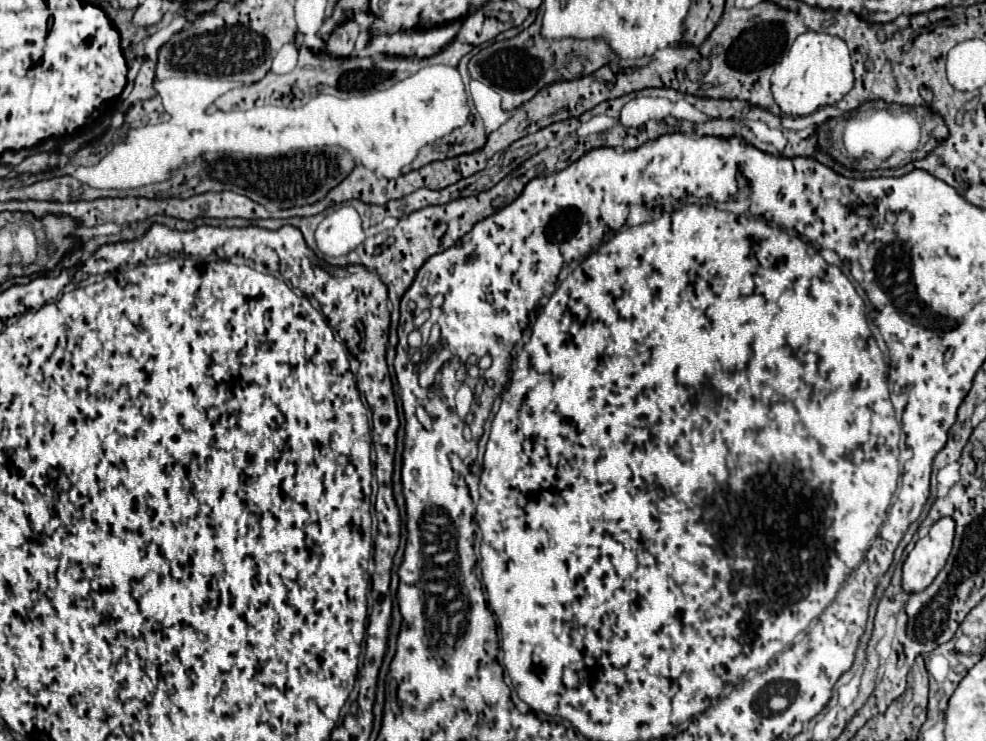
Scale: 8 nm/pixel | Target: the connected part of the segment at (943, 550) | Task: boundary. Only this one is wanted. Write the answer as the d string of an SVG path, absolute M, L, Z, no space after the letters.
M938 520L930 532L916 542L902 566L902 590L906 594L928 588L944 568L954 540L954 520Z

